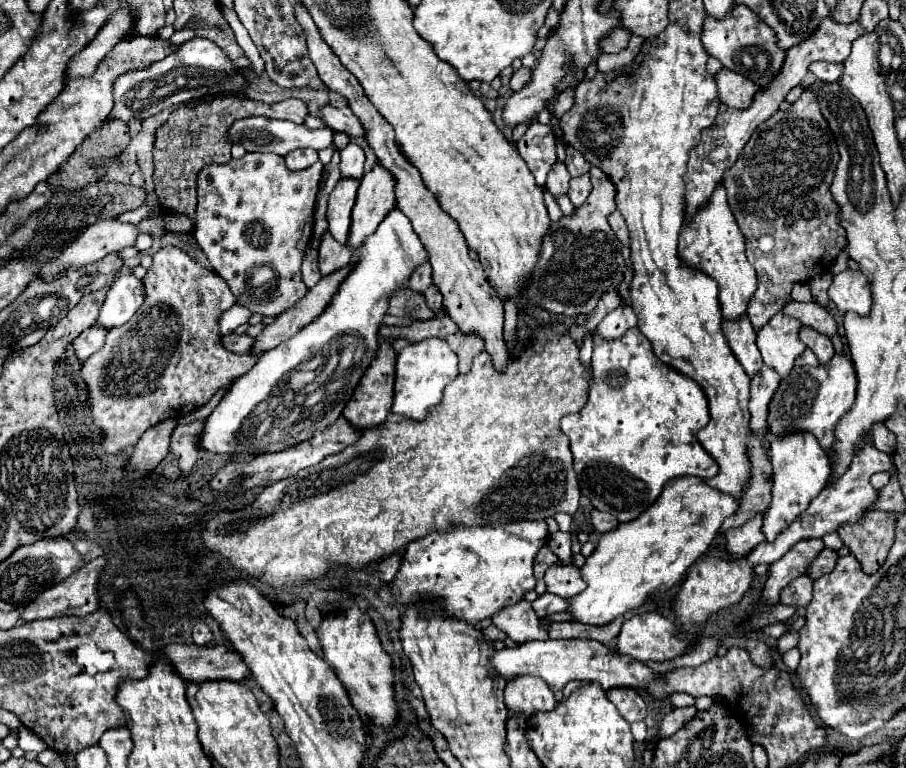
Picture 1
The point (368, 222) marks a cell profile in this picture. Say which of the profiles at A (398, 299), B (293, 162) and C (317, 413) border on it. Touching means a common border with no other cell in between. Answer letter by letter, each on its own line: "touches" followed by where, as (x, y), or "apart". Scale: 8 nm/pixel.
A: apart
B: apart
C: touches (376, 228)

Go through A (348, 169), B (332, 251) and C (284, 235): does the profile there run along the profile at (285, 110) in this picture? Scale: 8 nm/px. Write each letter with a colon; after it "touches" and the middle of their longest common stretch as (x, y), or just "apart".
A: apart
B: apart
C: touches (196, 183)

